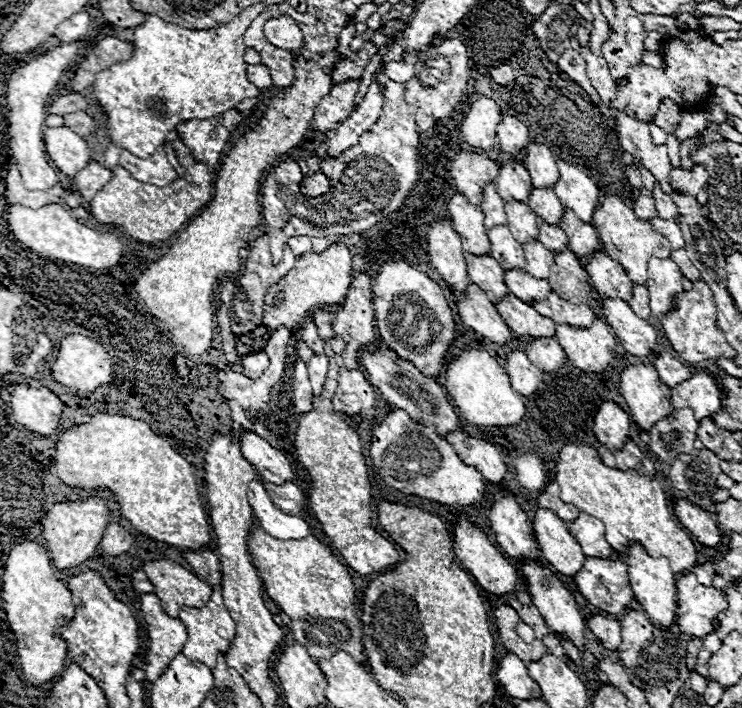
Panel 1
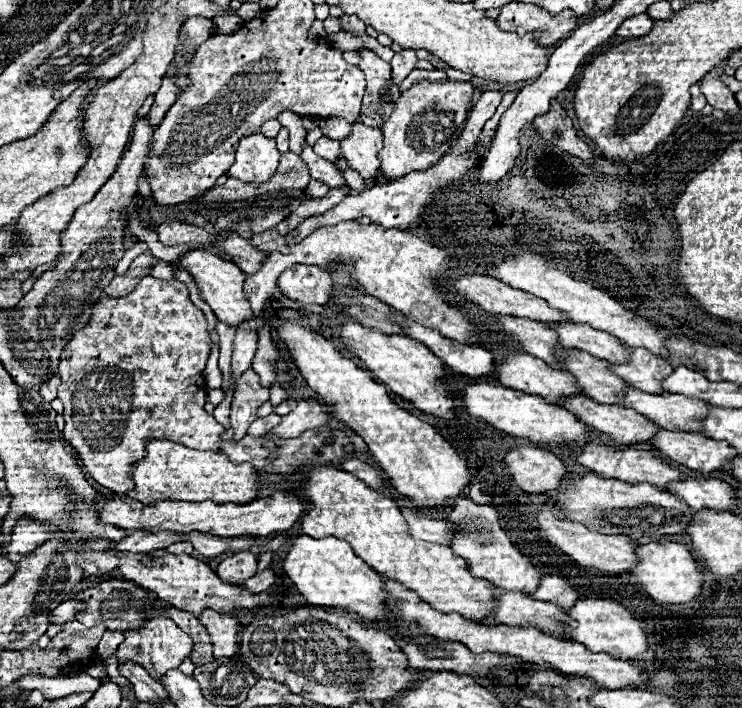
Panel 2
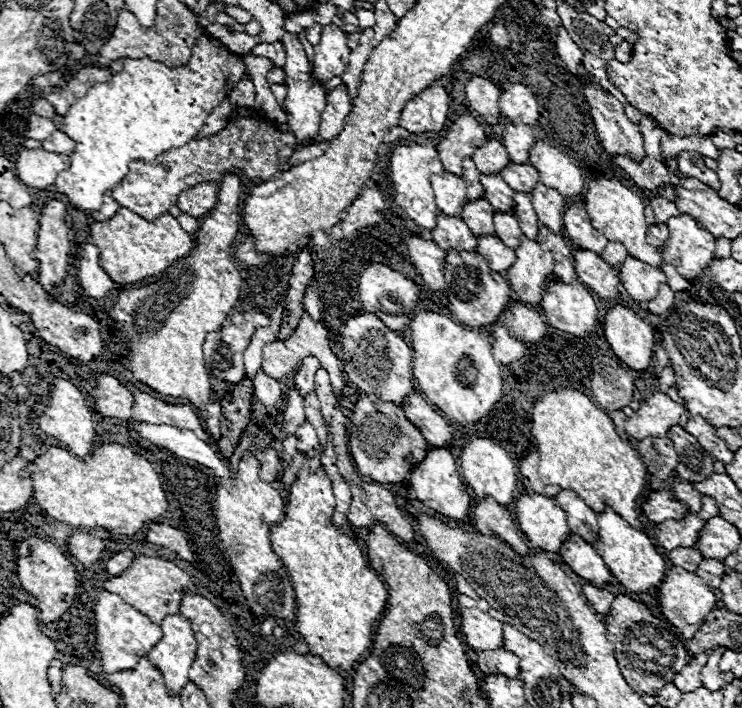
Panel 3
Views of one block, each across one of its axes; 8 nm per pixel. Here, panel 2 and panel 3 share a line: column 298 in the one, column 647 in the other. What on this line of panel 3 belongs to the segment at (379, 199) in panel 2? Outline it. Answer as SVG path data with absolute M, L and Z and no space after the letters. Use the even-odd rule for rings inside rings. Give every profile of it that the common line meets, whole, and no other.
M652 224L652 226L648 226L646 240L648 240L650 244L654 244L654 246L660 248L666 238L668 238L668 228L666 228L666 224Z

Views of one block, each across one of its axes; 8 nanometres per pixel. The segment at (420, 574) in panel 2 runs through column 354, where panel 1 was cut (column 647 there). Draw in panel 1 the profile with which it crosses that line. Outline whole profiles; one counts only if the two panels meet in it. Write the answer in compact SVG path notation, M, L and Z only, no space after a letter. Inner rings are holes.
M566 444L556 462L556 482L560 486L560 498L574 504L578 510L598 518L606 526L606 542L622 554L626 544L640 542L650 556L664 556L670 562L672 572L688 572L698 558L696 546L670 512L666 494L658 480L640 476L638 472L622 472L608 468L600 462L598 452L588 444Z

